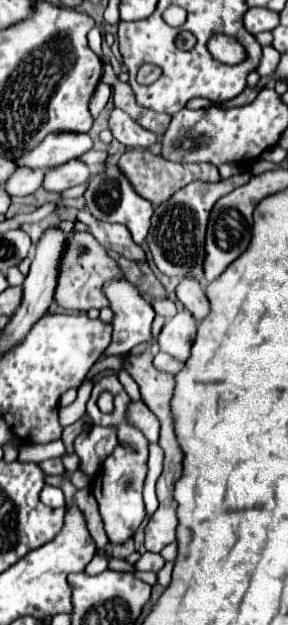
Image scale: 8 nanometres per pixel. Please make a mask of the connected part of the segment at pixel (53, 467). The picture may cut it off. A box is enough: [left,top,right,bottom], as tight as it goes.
[40,458,64,476]

